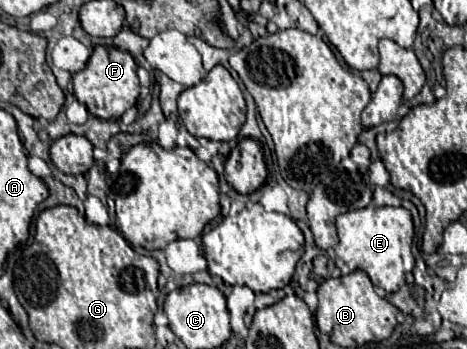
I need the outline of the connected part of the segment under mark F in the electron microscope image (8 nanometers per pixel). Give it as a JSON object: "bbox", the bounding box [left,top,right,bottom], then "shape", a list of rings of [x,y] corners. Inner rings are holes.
{"bbox":[72,45,140,119],"shape":[[[96,45],[92,49],[92,57],[88,65],[74,73],[72,83],[74,83],[74,95],[80,103],[88,107],[88,111],[98,117],[98,119],[112,119],[112,117],[122,117],[128,107],[132,107],[138,97],[140,97],[140,79],[136,75],[138,65],[132,59],[128,51],[122,51],[118,47],[102,47]]]}

